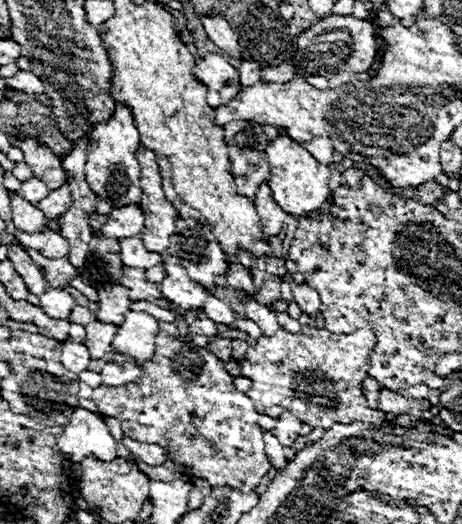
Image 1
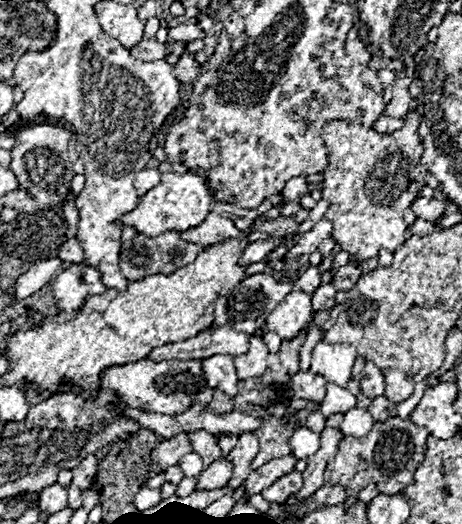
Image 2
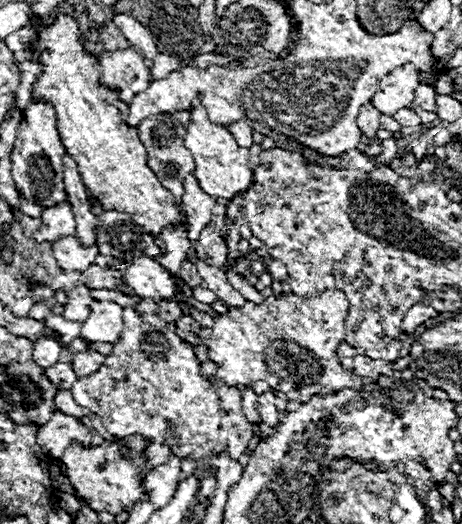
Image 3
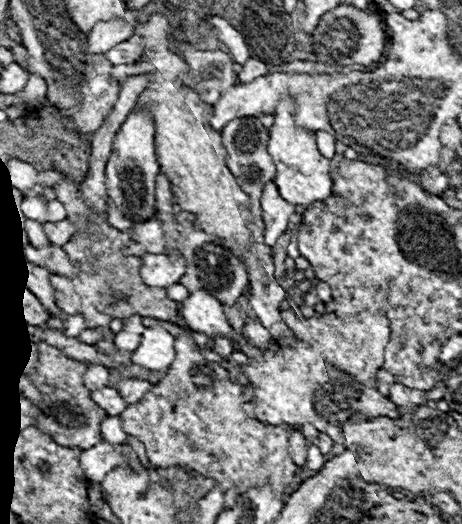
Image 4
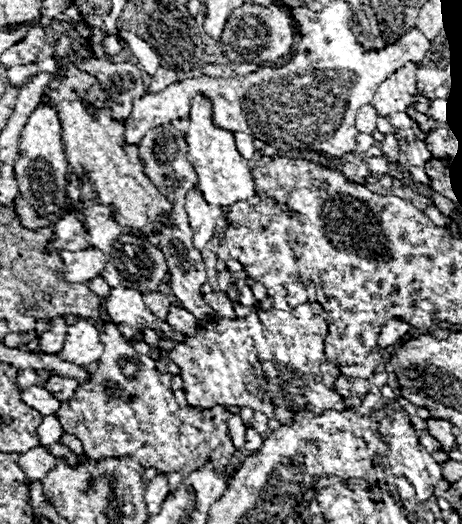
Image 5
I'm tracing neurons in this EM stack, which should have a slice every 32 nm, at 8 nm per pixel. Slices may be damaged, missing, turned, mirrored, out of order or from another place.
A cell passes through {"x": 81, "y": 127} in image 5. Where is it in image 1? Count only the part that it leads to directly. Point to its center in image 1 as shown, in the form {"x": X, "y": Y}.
{"x": 153, "y": 73}

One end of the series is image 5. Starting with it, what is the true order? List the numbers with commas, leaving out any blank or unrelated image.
5, 4, 3, 2, 1

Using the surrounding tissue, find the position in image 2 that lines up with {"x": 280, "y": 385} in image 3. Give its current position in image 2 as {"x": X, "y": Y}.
{"x": 410, "y": 192}

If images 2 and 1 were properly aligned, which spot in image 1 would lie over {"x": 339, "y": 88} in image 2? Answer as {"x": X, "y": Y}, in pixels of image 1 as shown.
{"x": 409, "y": 343}

